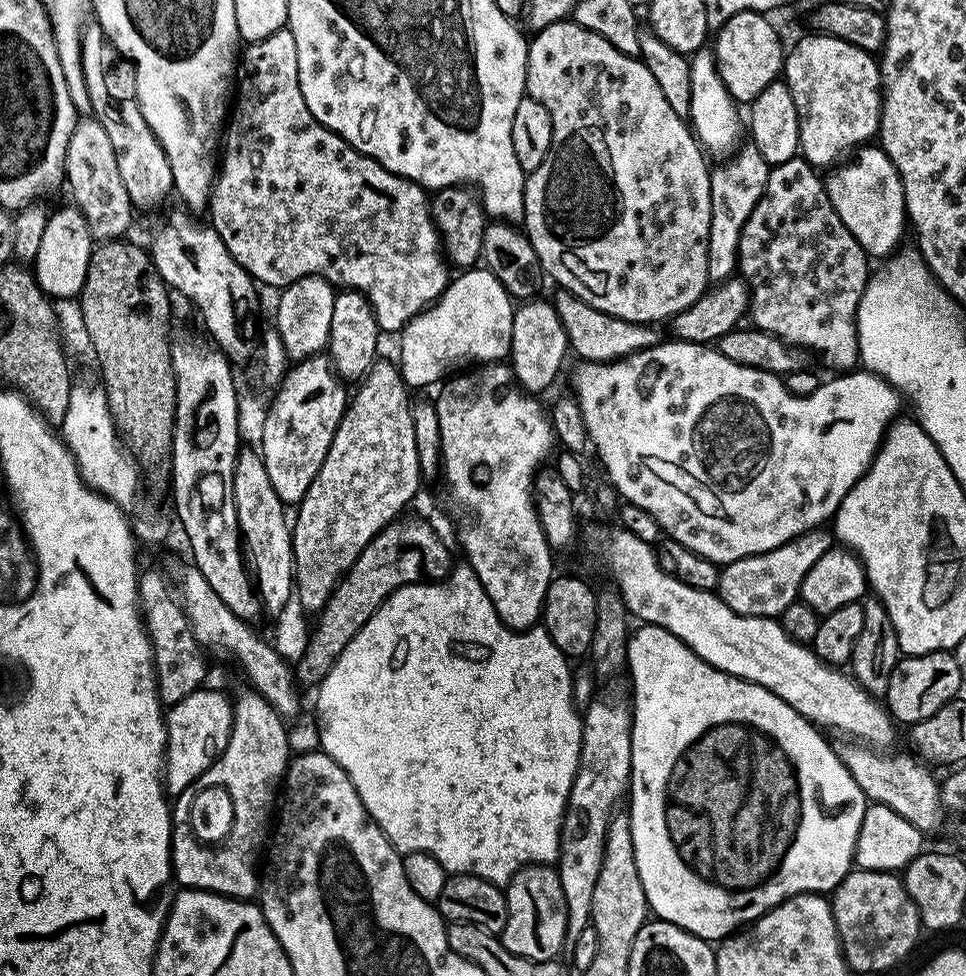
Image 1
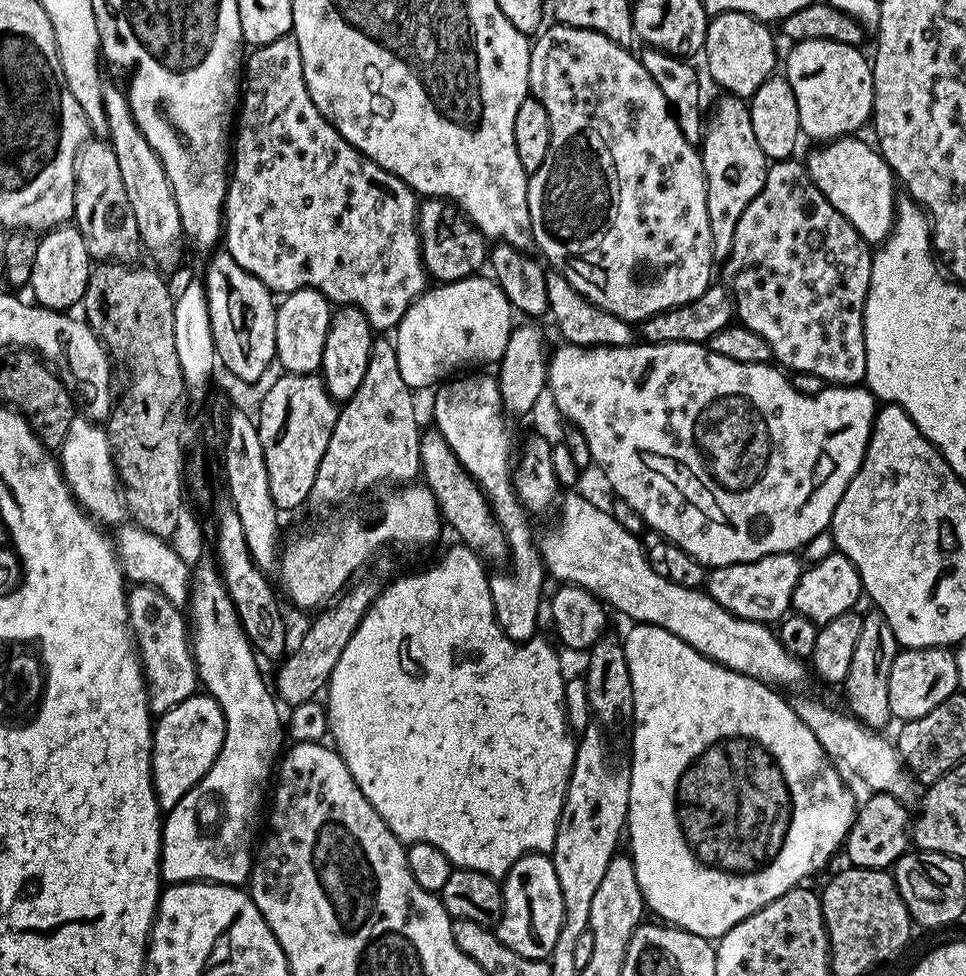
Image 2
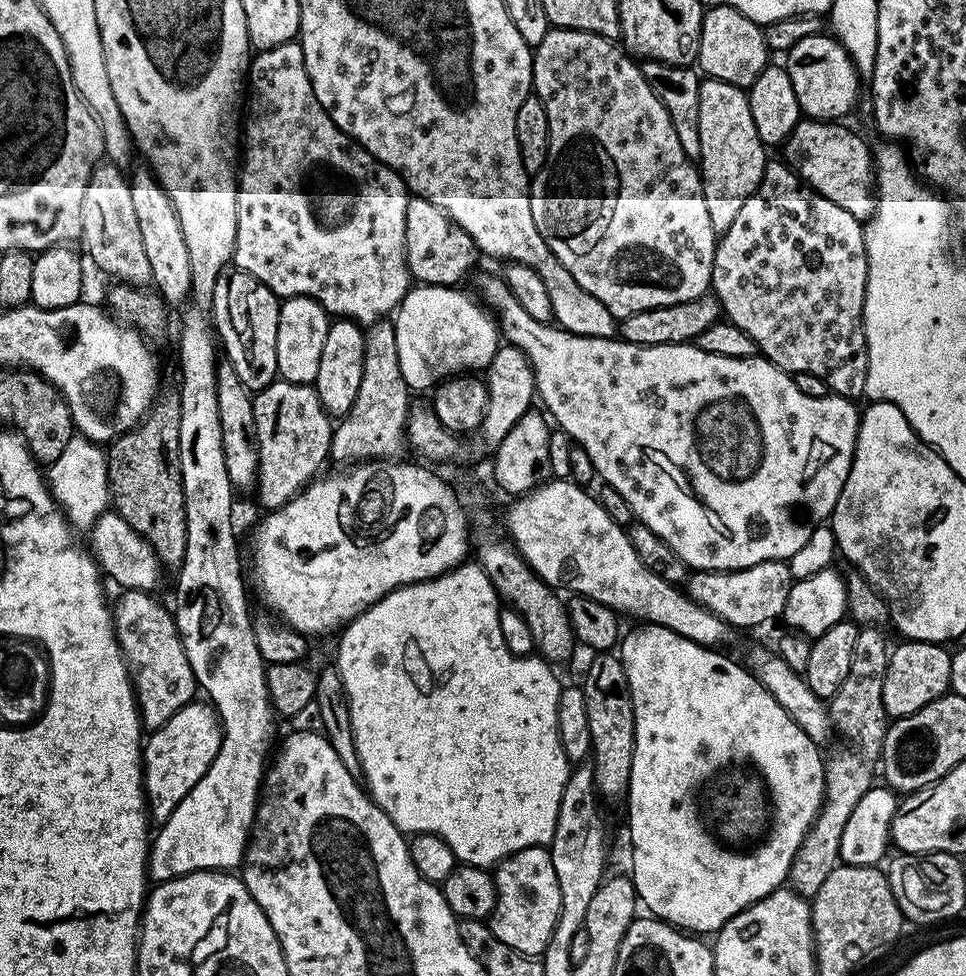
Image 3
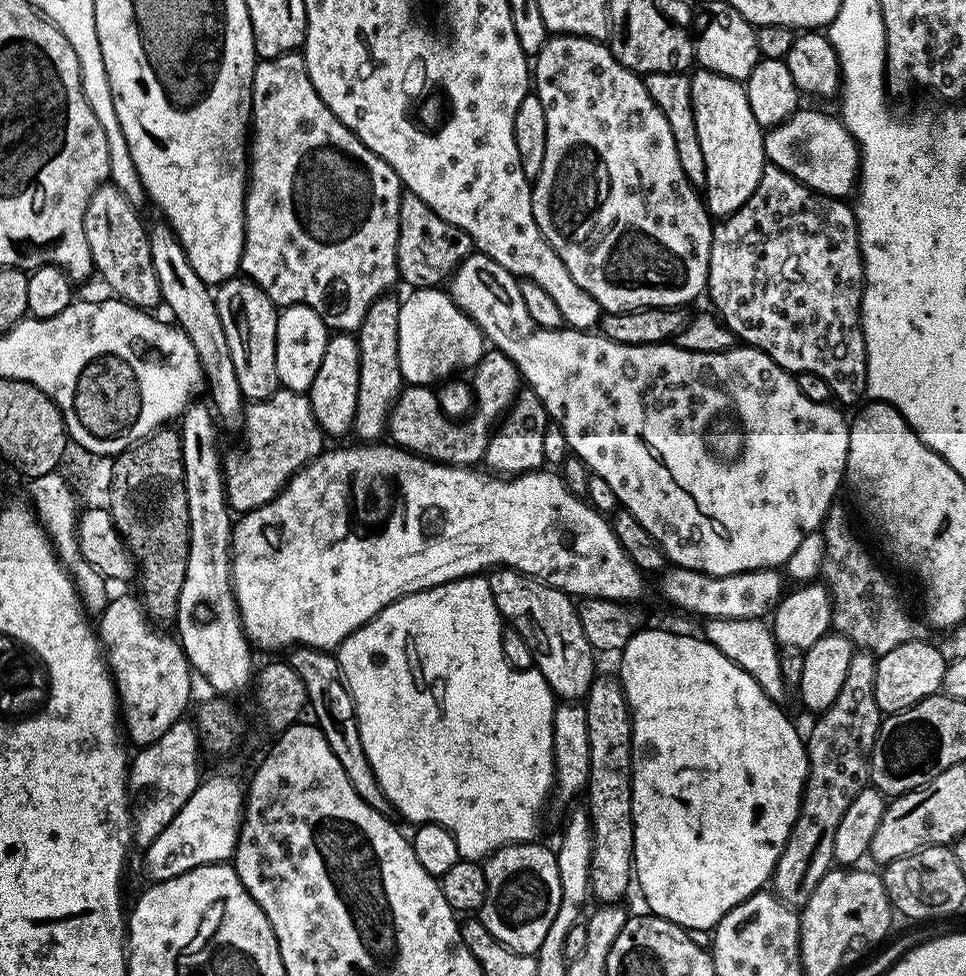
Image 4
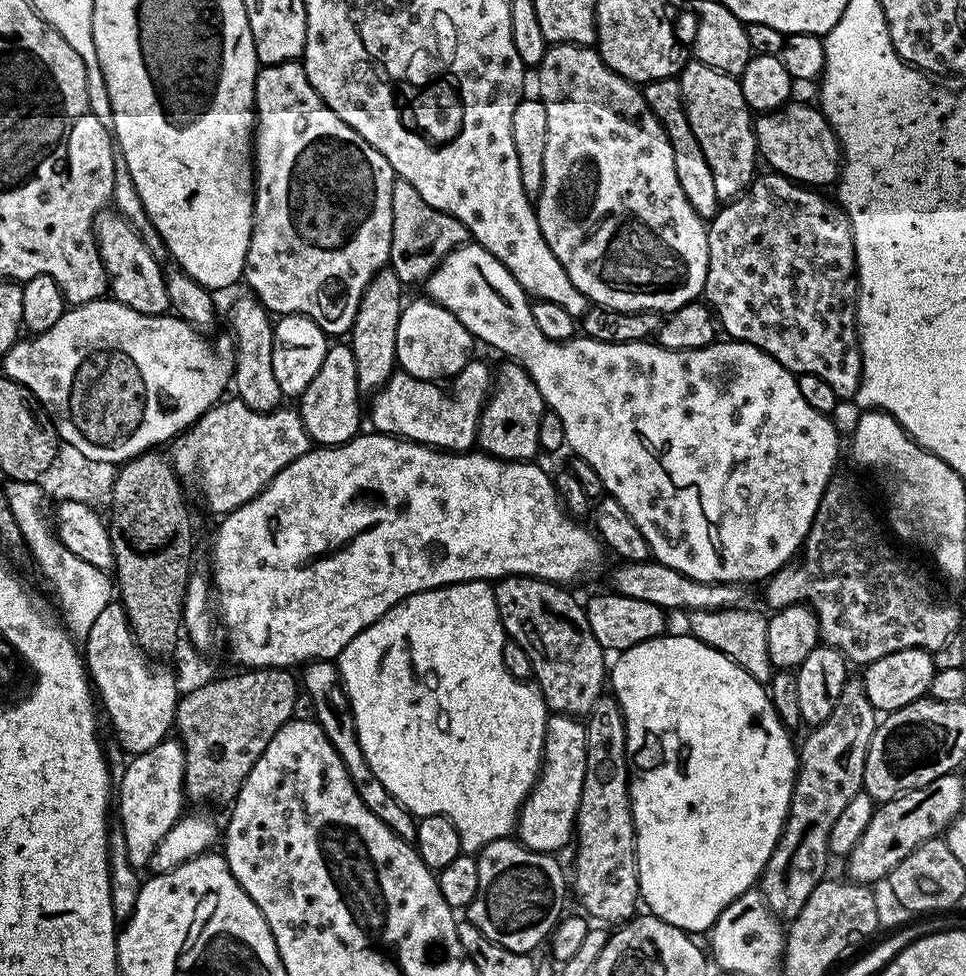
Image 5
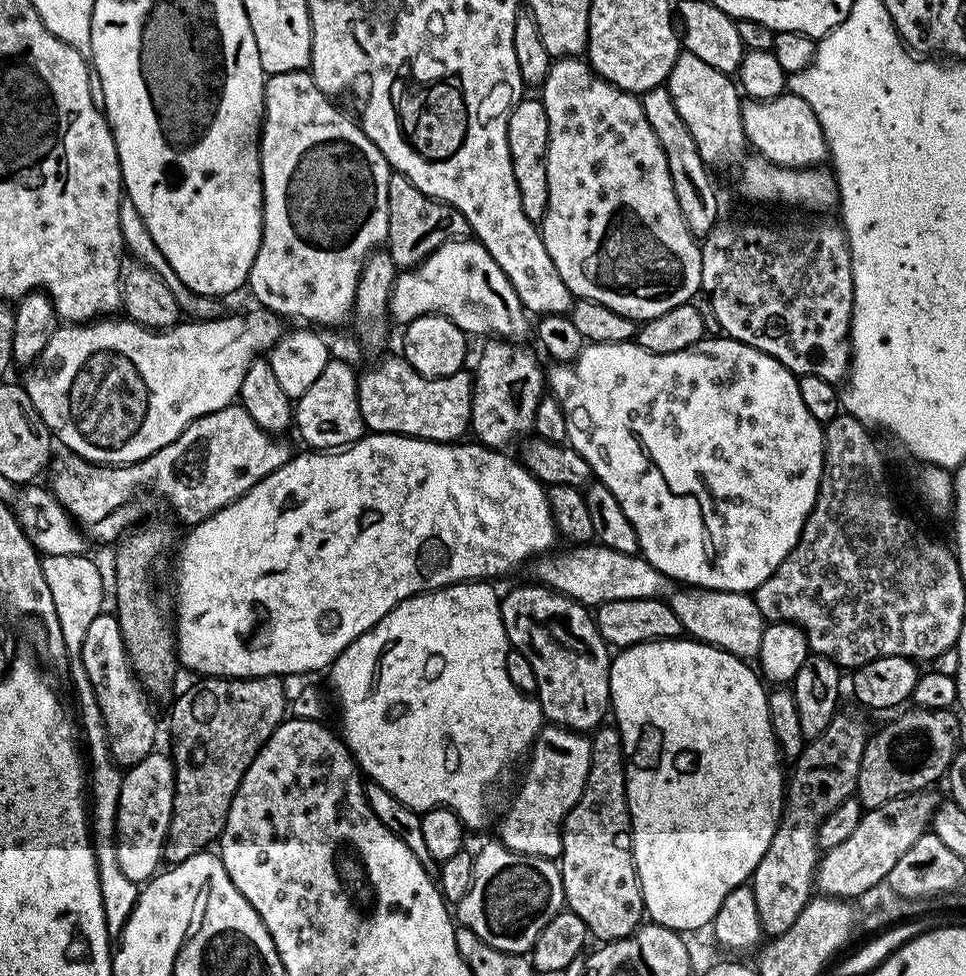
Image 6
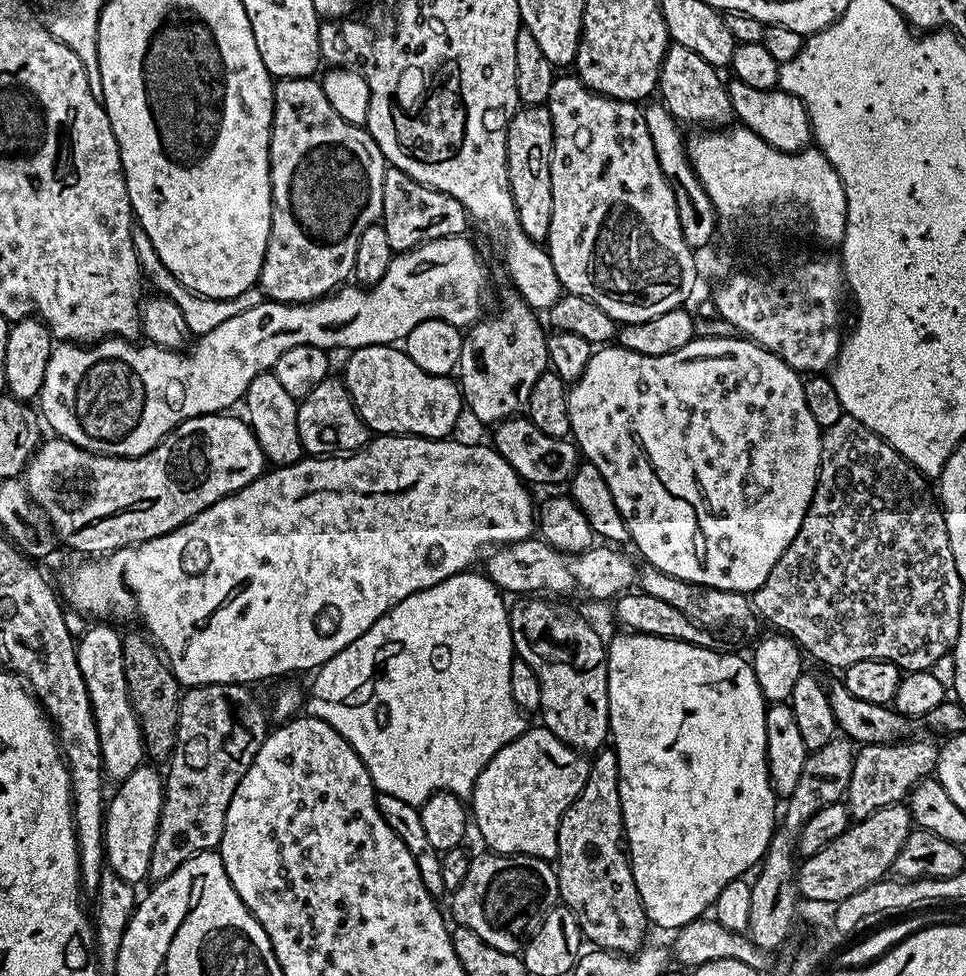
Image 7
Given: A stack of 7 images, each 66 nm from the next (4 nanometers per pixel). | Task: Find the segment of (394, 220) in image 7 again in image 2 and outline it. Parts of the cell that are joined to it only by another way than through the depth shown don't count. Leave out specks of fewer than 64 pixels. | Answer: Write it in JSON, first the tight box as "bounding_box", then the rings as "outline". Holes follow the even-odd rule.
{"bounding_box":[416,199,490,284],"outline":[[[421,199],[416,210],[416,229],[420,232],[420,256],[424,259],[425,273],[440,284],[452,284],[455,280],[477,275],[485,267],[490,248],[471,220],[464,218],[456,225],[453,209],[444,207],[448,206],[443,199]]]}

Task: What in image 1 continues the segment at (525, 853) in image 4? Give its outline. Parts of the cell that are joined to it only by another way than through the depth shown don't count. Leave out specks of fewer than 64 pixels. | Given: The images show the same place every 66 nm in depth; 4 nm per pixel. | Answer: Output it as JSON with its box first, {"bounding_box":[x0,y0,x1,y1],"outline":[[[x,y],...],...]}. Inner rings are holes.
{"bounding_box":[502,864,568,960],"outline":[[[528,864],[512,875],[512,879],[506,885],[506,895],[508,898],[508,917],[502,933],[506,950],[531,960],[557,959],[561,955],[559,953],[560,947],[565,947],[564,935],[568,929],[566,898],[562,894],[562,882],[560,881],[559,871],[555,867],[546,864]]]}

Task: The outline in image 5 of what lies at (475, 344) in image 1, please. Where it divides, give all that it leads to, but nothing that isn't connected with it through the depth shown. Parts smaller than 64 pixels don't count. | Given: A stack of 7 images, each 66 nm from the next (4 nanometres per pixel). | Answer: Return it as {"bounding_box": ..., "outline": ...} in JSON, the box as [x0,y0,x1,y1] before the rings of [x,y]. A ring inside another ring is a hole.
{"bounding_box":[396,298,474,382],"outline":[[[421,298],[405,303],[404,313],[398,322],[398,346],[396,362],[403,371],[414,378],[422,378],[433,382],[444,382],[455,378],[473,359],[472,344],[474,337],[468,333],[466,326],[433,300]],[[448,376],[448,377],[447,377]]]}

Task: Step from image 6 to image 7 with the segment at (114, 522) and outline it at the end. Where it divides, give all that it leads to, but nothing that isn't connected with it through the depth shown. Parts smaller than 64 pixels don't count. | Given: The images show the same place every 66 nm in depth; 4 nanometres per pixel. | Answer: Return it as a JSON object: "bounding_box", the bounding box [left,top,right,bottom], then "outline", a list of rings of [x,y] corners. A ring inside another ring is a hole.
{"bounding_box":[22,414,266,554],"outline":[[[213,414],[211,416],[189,416],[183,420],[172,432],[167,432],[160,441],[155,444],[146,454],[141,456],[103,456],[97,452],[91,452],[85,448],[74,446],[71,442],[63,438],[51,438],[37,447],[27,462],[22,473],[22,483],[28,490],[28,496],[33,504],[44,513],[45,520],[52,526],[52,531],[56,533],[57,541],[68,548],[73,548],[76,552],[92,552],[88,554],[111,554],[117,548],[130,548],[134,544],[140,544],[143,540],[153,540],[167,532],[173,532],[178,526],[182,526],[188,520],[194,519],[202,510],[214,506],[227,496],[233,496],[238,490],[242,490],[250,482],[254,482],[266,471],[266,461],[262,446],[258,446],[258,438],[253,434],[251,428],[243,419],[240,420],[236,414]]]}

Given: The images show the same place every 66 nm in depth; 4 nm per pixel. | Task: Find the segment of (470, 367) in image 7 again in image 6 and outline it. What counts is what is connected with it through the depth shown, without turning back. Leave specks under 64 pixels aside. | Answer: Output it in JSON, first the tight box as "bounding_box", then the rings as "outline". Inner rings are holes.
{"bounding_box":[470,338,546,450],"outline":[[[492,338],[485,344],[474,367],[470,432],[487,448],[504,450],[507,444],[515,445],[533,431],[535,411],[546,392],[546,372],[540,369],[539,358],[523,348],[523,343]]]}

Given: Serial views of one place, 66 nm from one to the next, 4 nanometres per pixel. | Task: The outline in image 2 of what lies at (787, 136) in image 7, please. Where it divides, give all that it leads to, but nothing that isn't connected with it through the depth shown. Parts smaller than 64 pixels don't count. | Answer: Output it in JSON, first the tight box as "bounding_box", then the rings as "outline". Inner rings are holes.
{"bounding_box":[806,135,898,246],"outline":[[[859,135],[839,136],[836,140],[830,140],[821,143],[806,159],[806,167],[810,178],[814,182],[814,186],[818,186],[818,190],[822,190],[822,194],[834,206],[834,210],[838,210],[838,214],[842,214],[842,218],[846,218],[846,222],[850,222],[850,226],[854,226],[854,230],[858,230],[858,234],[870,246],[880,246],[889,233],[892,232],[892,221],[896,218],[896,205],[898,203],[898,184],[894,179],[890,166],[884,161],[883,156],[871,143],[868,144],[864,140],[859,140]]]}

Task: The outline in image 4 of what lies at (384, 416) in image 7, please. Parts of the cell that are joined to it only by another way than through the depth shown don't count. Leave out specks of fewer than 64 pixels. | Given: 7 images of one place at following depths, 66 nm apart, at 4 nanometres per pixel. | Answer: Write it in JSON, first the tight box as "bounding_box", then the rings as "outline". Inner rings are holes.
{"bounding_box":[386,350,522,468],"outline":[[[488,350],[471,373],[470,383],[474,403],[470,415],[461,420],[445,414],[439,395],[431,387],[408,384],[396,399],[392,413],[388,415],[386,432],[389,437],[392,435],[391,443],[407,448],[417,456],[437,460],[440,464],[453,464],[459,468],[479,465],[498,421],[516,403],[516,397],[522,388],[522,377],[514,362],[506,358],[506,354]]]}

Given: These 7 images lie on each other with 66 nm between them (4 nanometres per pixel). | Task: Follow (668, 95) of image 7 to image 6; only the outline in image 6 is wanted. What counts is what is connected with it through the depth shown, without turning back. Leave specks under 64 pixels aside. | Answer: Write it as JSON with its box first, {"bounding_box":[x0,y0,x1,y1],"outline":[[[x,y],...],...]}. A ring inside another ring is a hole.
{"bounding_box":[666,51,746,168],"outline":[[[681,51],[666,81],[670,98],[674,98],[674,106],[682,122],[686,122],[686,130],[690,130],[690,138],[698,146],[698,154],[702,154],[709,167],[728,168],[731,164],[739,165],[746,156],[746,141],[742,130],[742,92],[737,81],[722,70],[714,70],[702,58]]]}

